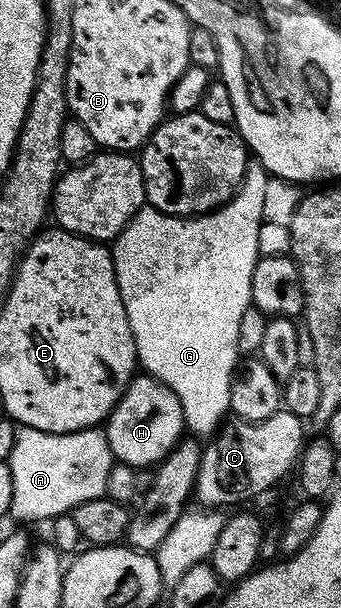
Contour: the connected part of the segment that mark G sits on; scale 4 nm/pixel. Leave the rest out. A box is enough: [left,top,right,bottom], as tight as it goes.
[112,161,271,437]

